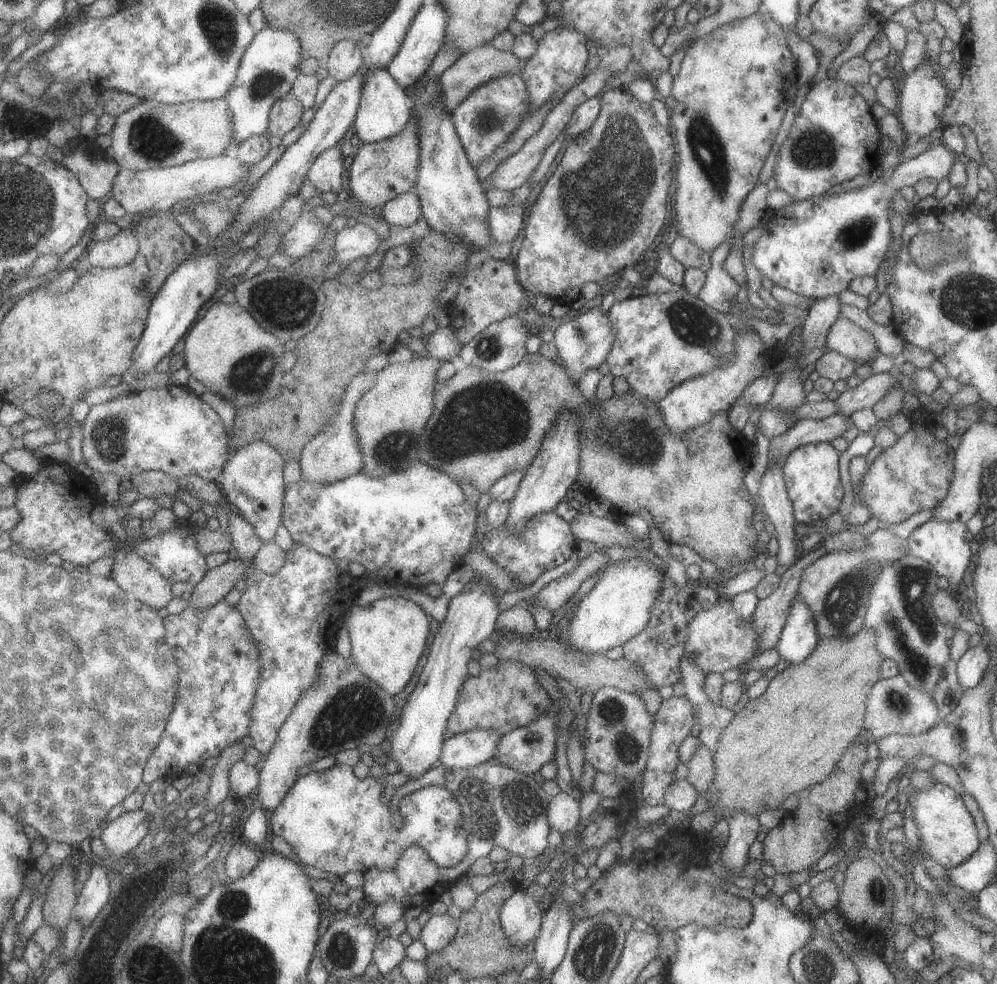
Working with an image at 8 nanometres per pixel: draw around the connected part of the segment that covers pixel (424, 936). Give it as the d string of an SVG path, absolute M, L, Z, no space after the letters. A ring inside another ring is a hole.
M452 914L433 916L421 931L421 942L429 954L449 948L460 933L461 920Z

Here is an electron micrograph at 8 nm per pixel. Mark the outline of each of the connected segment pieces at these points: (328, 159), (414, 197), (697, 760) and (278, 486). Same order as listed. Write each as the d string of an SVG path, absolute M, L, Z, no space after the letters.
M341 147L330 148L312 166L309 179L322 193L333 192L338 195L348 185L344 182L344 178L349 176L349 169L346 167L347 158Z
M418 192L405 193L385 205L383 216L392 225L411 227L425 217L421 197Z
M704 742L696 747L690 761L685 764L688 767L687 780L694 786L697 792L706 792L710 788L710 782L714 780L714 758L710 748L706 748Z
M256 440L236 451L224 470L224 482L221 484L227 501L248 522L254 524L263 544L276 541L280 526L283 526L288 491L284 476L286 462L286 458L275 445Z

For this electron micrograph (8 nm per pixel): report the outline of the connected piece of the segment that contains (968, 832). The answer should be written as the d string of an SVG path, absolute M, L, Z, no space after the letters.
M932 780L927 789L907 791L903 803L912 806L912 820L920 834L920 846L928 858L946 869L959 866L979 848L978 830L972 814L964 805L962 795L954 788Z

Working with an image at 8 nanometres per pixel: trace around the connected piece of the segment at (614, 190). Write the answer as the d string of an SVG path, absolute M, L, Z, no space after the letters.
M607 88L600 95L602 102L600 114L590 130L578 134L576 138L569 142L569 147L565 152L557 171L550 178L545 187L540 187L532 203L530 222L526 230L525 241L516 261L519 269L521 284L527 289L529 295L533 297L540 294L546 294L554 298L557 303L573 304L581 296L581 288L586 282L601 283L602 278L612 276L614 272L618 273L620 268L626 269L626 266L636 266L636 262L641 260L644 252L647 253L655 249L658 244L657 236L665 224L671 224L672 213L668 210L668 196L670 196L670 186L674 182L674 165L677 159L676 142L669 126L664 127L654 116L651 104L636 100L625 88Z

